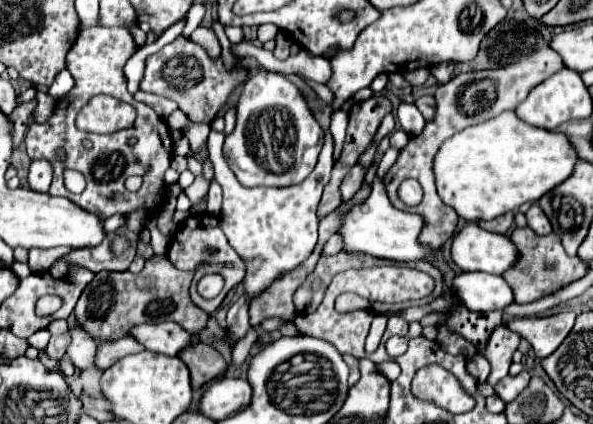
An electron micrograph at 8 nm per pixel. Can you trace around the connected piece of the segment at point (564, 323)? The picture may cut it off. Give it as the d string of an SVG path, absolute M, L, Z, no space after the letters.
M561 312L555 316L539 318L539 316L523 316L505 322L507 328L511 328L515 334L525 338L535 352L535 358L547 358L553 354L559 344L567 338L575 324L575 312Z

